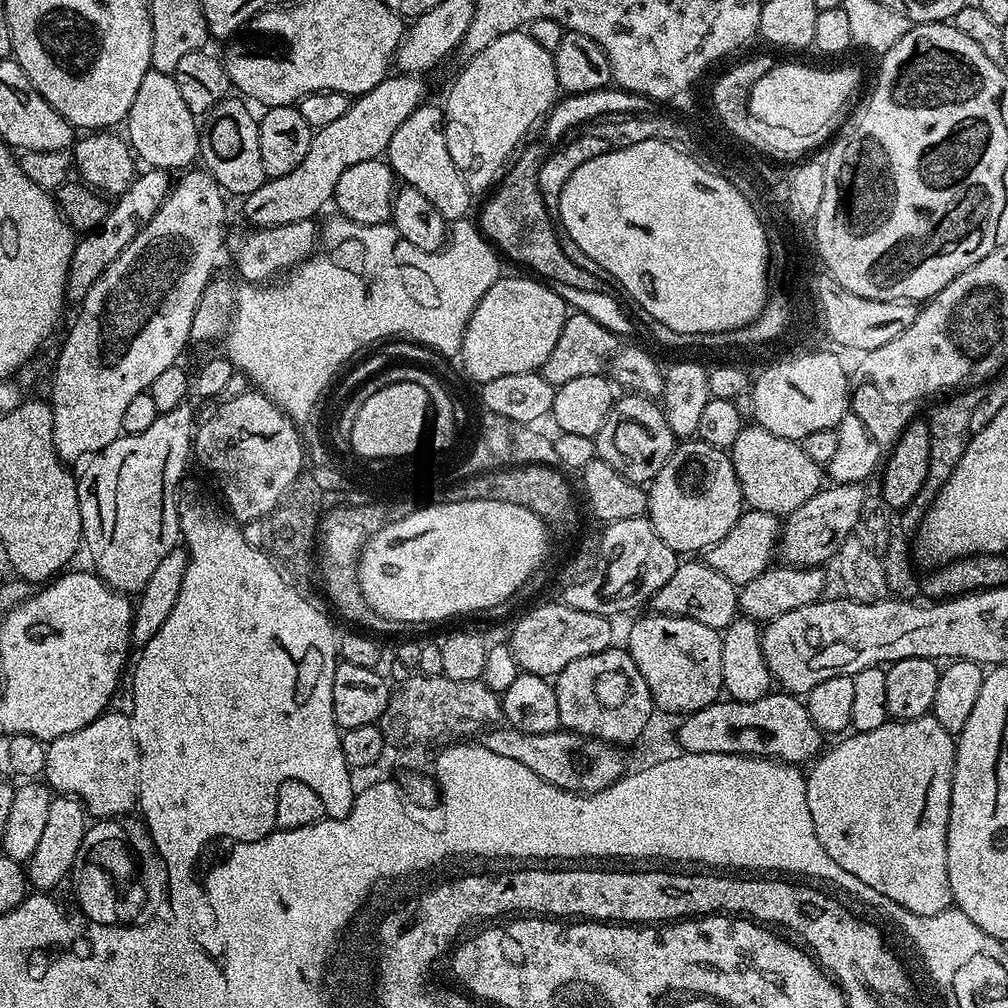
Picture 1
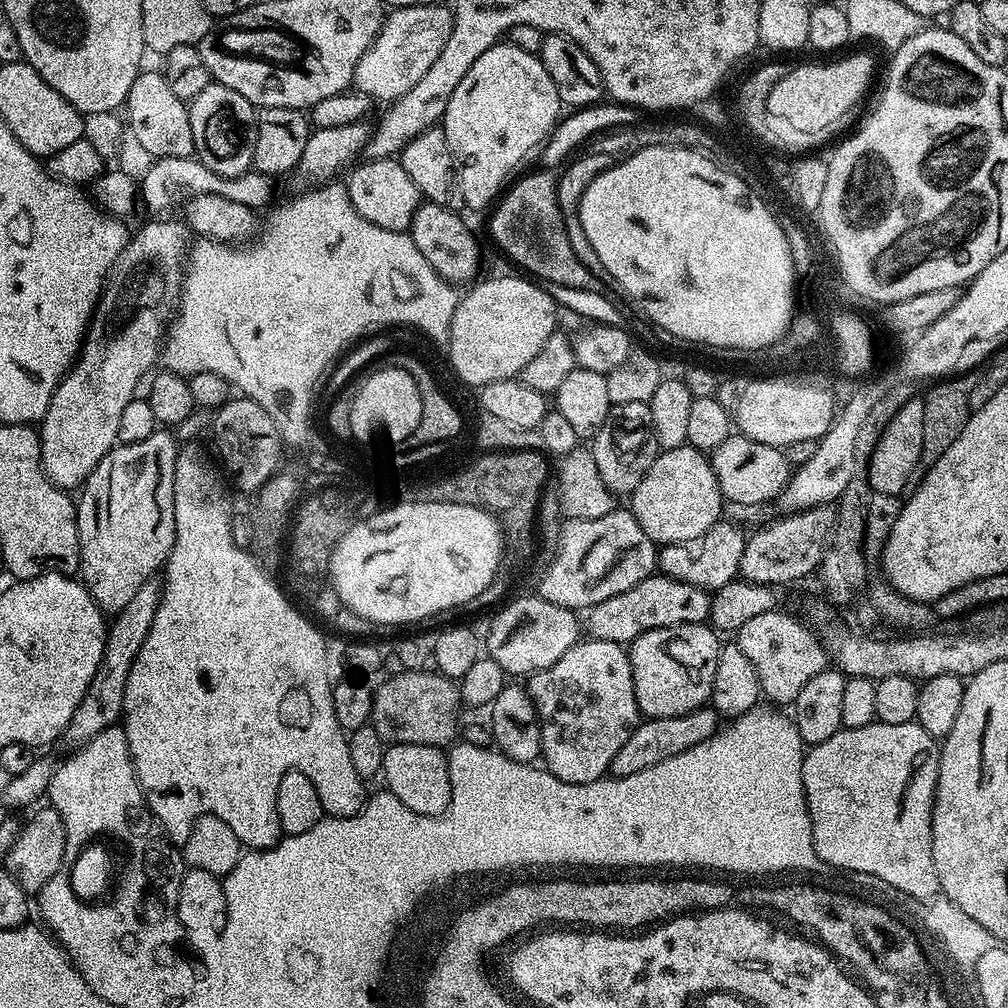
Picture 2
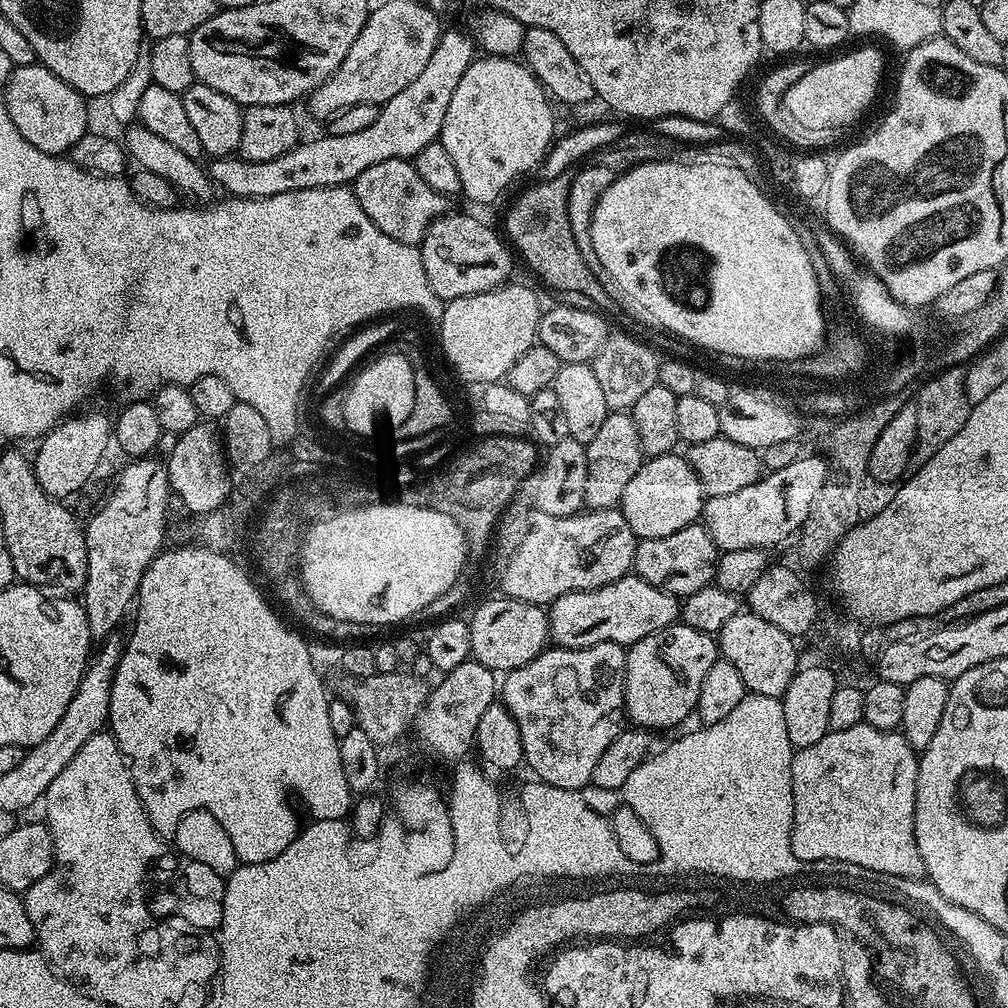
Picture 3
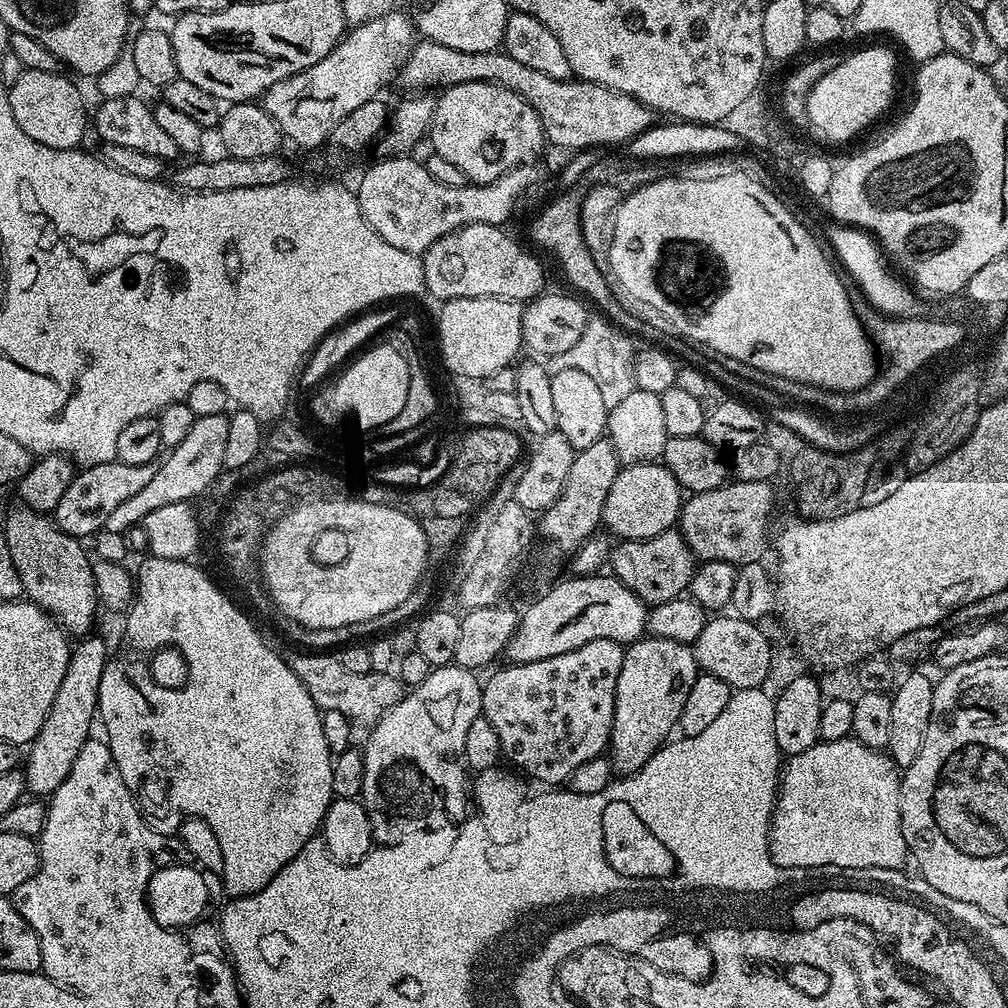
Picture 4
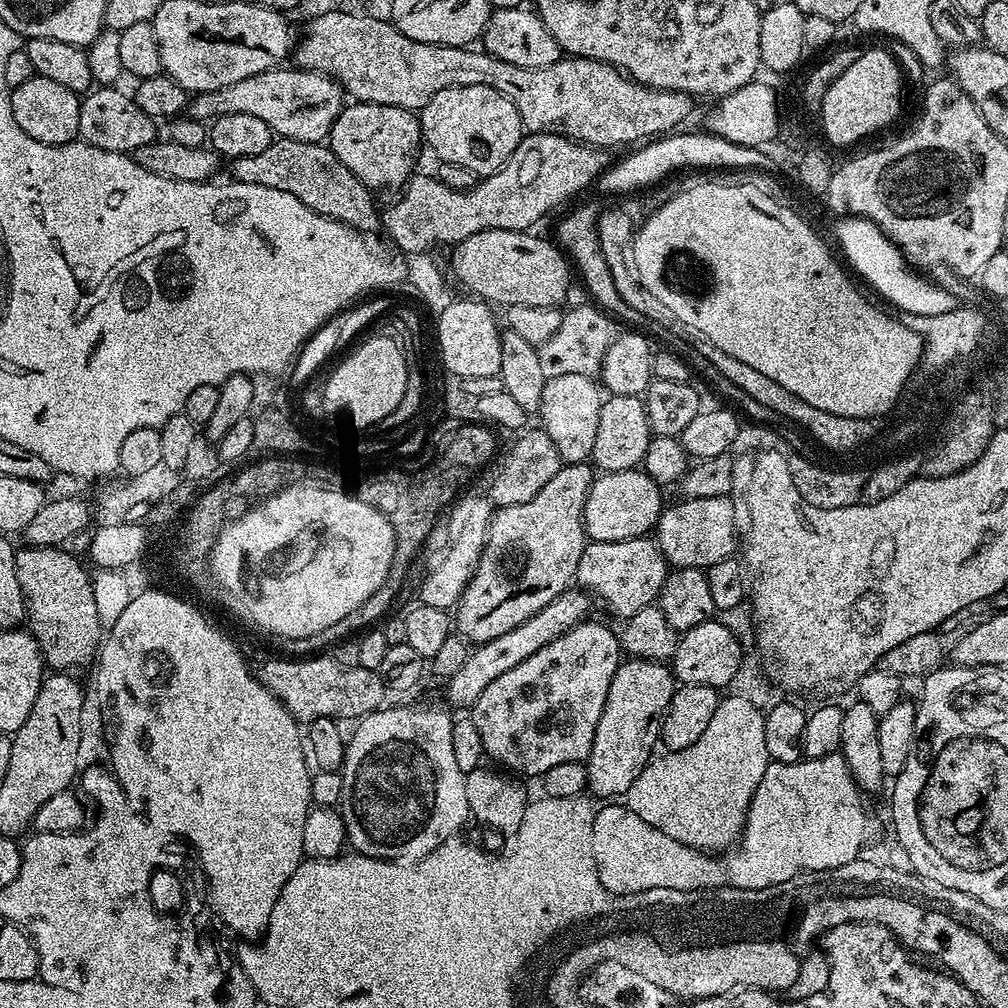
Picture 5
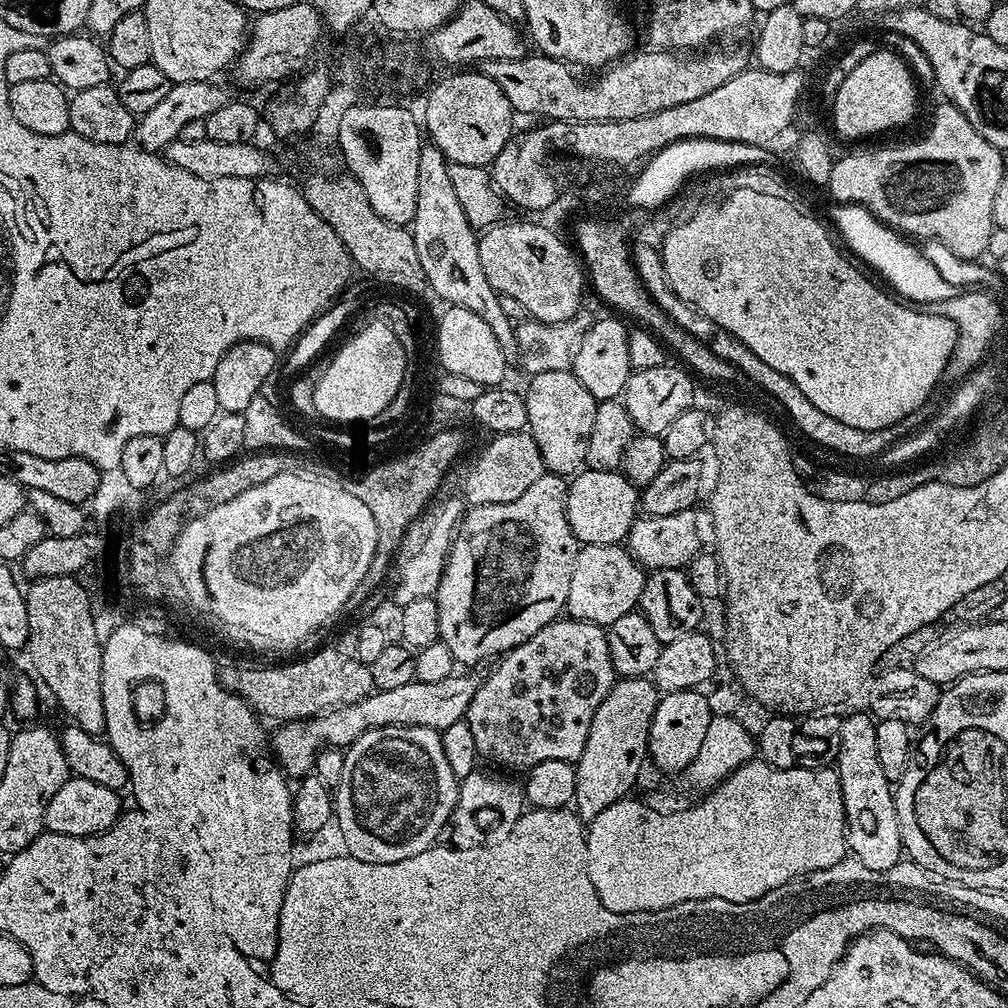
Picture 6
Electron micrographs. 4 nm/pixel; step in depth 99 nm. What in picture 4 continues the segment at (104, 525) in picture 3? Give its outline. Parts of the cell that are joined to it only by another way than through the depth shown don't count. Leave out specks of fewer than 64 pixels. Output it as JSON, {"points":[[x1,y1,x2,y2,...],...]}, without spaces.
{"points":[[89,634,75,641,68,653,66,678,62,678,62,686,58,686,58,694,54,694,54,706,50,706,38,734,27,745,22,771,24,787,33,797,51,797,52,792,62,786,70,774,70,766,74,766,74,758,78,758,78,750,82,750,90,738,88,731,92,728,92,720,94,724,98,716,98,686,110,655,107,642,96,635]]}

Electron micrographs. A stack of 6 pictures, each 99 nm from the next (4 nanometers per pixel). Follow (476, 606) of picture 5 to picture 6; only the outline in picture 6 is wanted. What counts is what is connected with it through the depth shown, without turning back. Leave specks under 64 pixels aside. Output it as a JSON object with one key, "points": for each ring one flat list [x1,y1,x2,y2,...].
{"points":[[545,474,538,478,538,482,534,482,534,486,530,486,530,490,526,490,526,494,522,494,522,498,500,504,500,516,520,516,520,520,528,520,528,524,532,524,532,532,536,532,536,540,540,540,540,564,536,564,536,576,532,576,532,584,528,584,528,600,524,600,524,608,520,608,520,612,516,612,516,616,512,616,512,620,508,620,508,624,500,628,500,632,492,632,492,636,488,636,488,640,484,640,484,644,480,644,476,652,484,652,484,648,496,648,500,651,500,644,508,644,512,648,512,640,518,641,519,644,526,642,565,611,570,590,570,574,574,570,574,558,581,550,581,545,570,530,566,518,565,495,565,477]]}

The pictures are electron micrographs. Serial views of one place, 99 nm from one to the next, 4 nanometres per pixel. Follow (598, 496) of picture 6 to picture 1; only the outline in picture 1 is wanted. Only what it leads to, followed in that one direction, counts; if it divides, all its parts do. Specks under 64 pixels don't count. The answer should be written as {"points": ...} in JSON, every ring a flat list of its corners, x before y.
{"points":[[699,438,677,443,666,466,658,470,646,491,649,522,658,538,662,538,662,542,678,554,700,554,713,548,718,541,726,538,726,534,730,534,746,508,731,455,725,449,710,446]]}

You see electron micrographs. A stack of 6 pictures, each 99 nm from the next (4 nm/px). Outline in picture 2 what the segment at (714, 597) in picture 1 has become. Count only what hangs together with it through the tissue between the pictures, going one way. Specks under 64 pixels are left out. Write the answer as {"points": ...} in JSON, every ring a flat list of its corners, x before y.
{"points":[[653,574,650,578,638,582,638,586,614,598,606,598,606,602,598,602,587,609,586,632,591,639,628,646,650,630,669,628,679,624,702,624,711,615,712,596,703,588,686,582,678,582,663,574]]}

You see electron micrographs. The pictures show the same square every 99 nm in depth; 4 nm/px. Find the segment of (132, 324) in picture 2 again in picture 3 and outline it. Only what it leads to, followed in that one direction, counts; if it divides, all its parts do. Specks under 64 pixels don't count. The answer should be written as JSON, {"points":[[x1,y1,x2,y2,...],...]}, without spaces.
{"points":[[77,411,71,418,61,419,60,423,45,431,39,441,40,449,34,455,34,467,38,486,46,494,57,498,68,498,79,488,88,484,88,479,100,468,104,460,104,451,114,436,114,424,104,412]]}

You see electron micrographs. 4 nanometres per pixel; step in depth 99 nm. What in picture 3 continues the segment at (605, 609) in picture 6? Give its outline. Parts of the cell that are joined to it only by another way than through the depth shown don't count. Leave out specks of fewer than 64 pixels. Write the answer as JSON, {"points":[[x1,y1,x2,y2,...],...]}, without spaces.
{"points":[[697,522,678,530,674,534,666,534,666,538,654,538,653,540,640,540,636,546,635,575,640,576,650,586,658,586,666,594,677,598,683,598,694,594,698,590,709,587,716,577,716,562,718,549,716,543,710,538,710,534,704,529,703,523]]}

